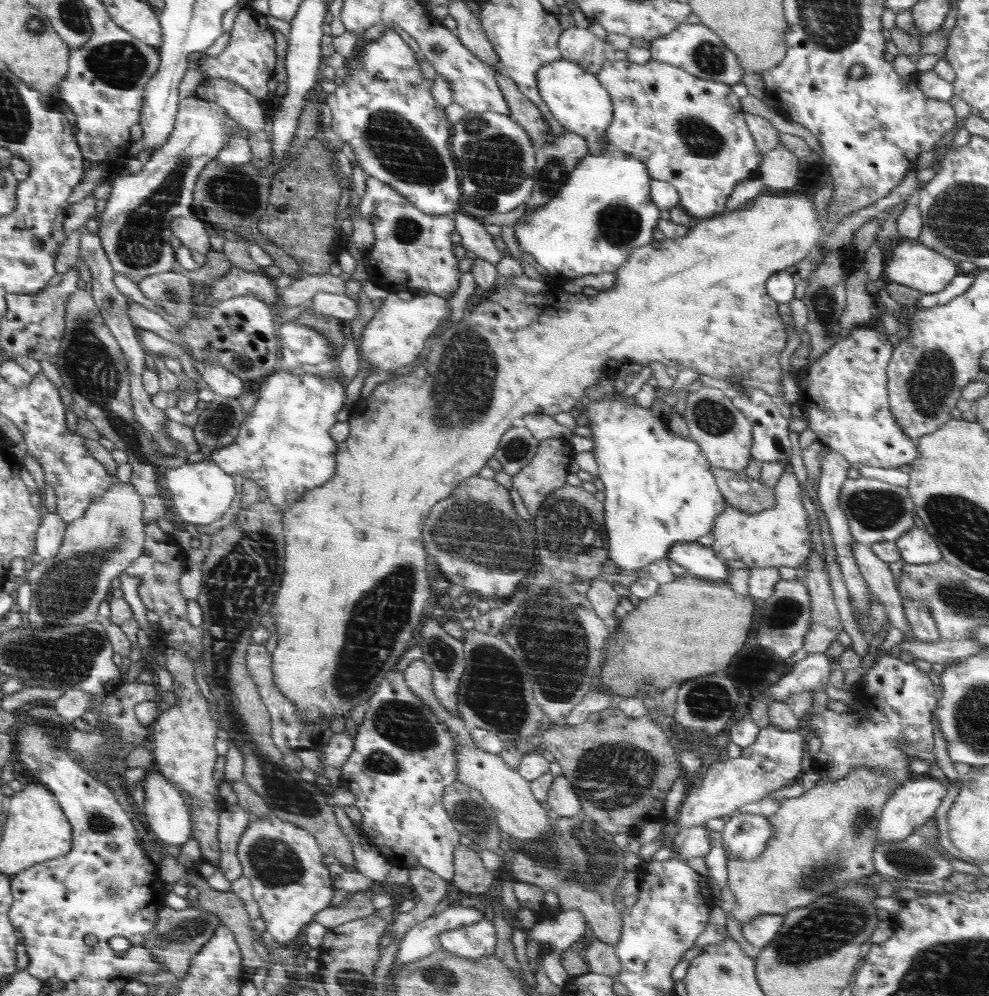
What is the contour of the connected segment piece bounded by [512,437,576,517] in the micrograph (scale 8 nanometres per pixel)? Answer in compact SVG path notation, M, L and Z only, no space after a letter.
M552 437L539 442L536 454L530 464L520 470L512 478L514 490L520 494L528 512L534 517L545 502L546 496L558 488L567 485L566 477L569 475L569 466L575 458L569 439Z

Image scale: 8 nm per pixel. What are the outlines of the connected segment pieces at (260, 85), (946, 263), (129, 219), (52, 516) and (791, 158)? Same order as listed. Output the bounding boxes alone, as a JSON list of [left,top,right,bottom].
[[198,5,276,101],[882,241,965,293],[99,94,249,282],[36,509,67,559],[758,144,800,194]]

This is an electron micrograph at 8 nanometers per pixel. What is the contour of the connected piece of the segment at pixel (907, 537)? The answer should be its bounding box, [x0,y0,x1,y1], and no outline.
[895,525,942,564]

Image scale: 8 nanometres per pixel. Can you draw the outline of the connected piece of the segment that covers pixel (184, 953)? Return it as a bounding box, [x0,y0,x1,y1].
[144,904,222,980]

